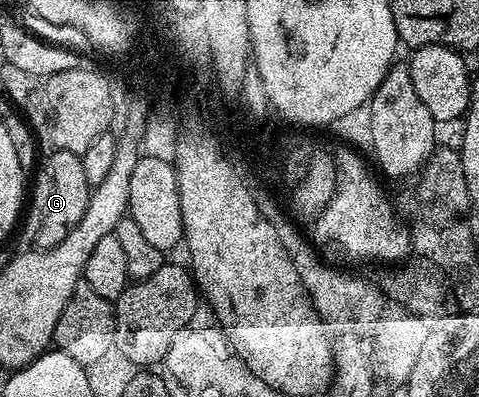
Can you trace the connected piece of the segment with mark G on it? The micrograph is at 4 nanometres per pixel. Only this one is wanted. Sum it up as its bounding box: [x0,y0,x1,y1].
[23,150,93,250]

